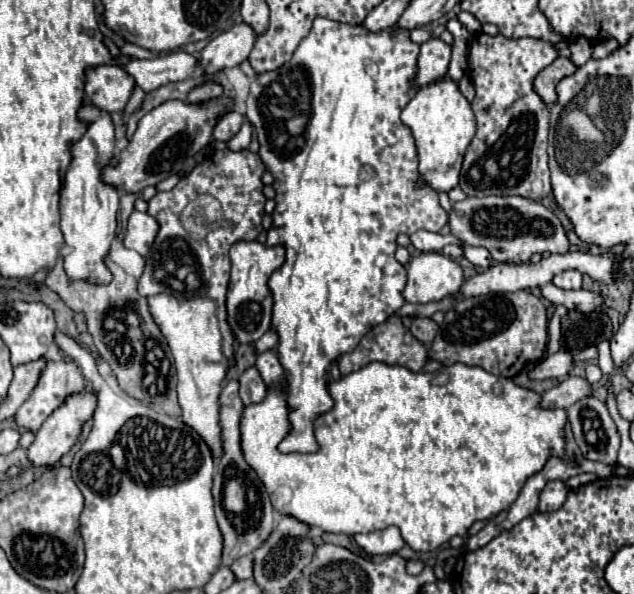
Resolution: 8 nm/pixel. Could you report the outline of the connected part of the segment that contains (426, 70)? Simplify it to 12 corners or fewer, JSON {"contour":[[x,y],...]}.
{"contour":[[440,38],[420,46],[414,88],[444,80],[450,46]]}

